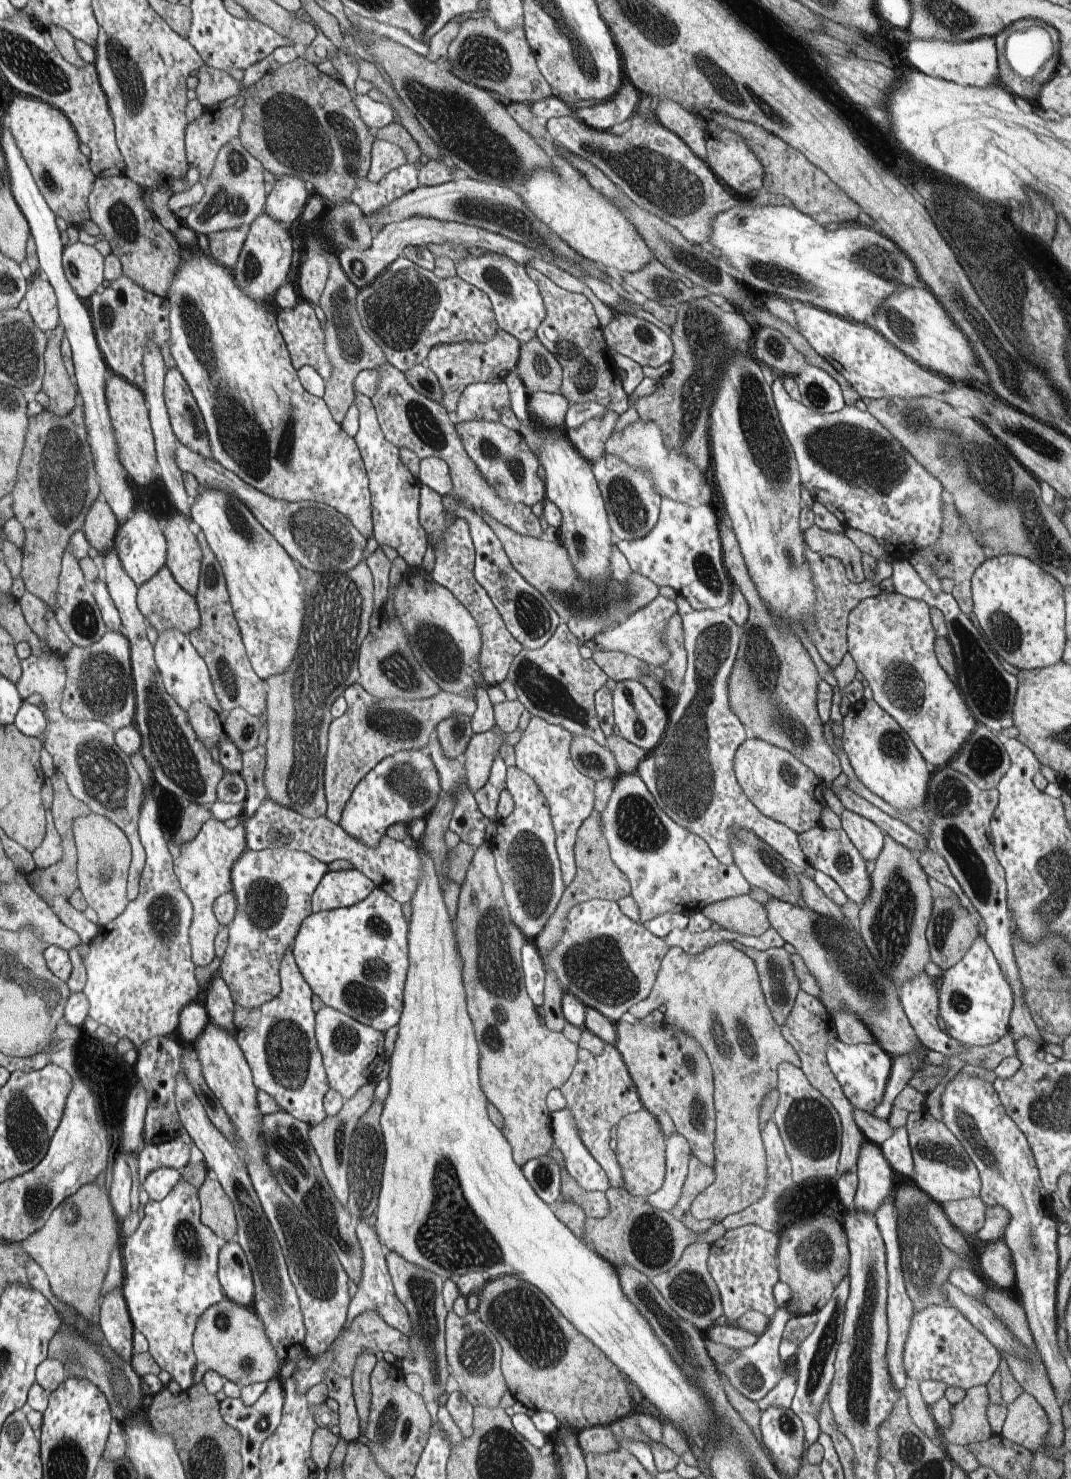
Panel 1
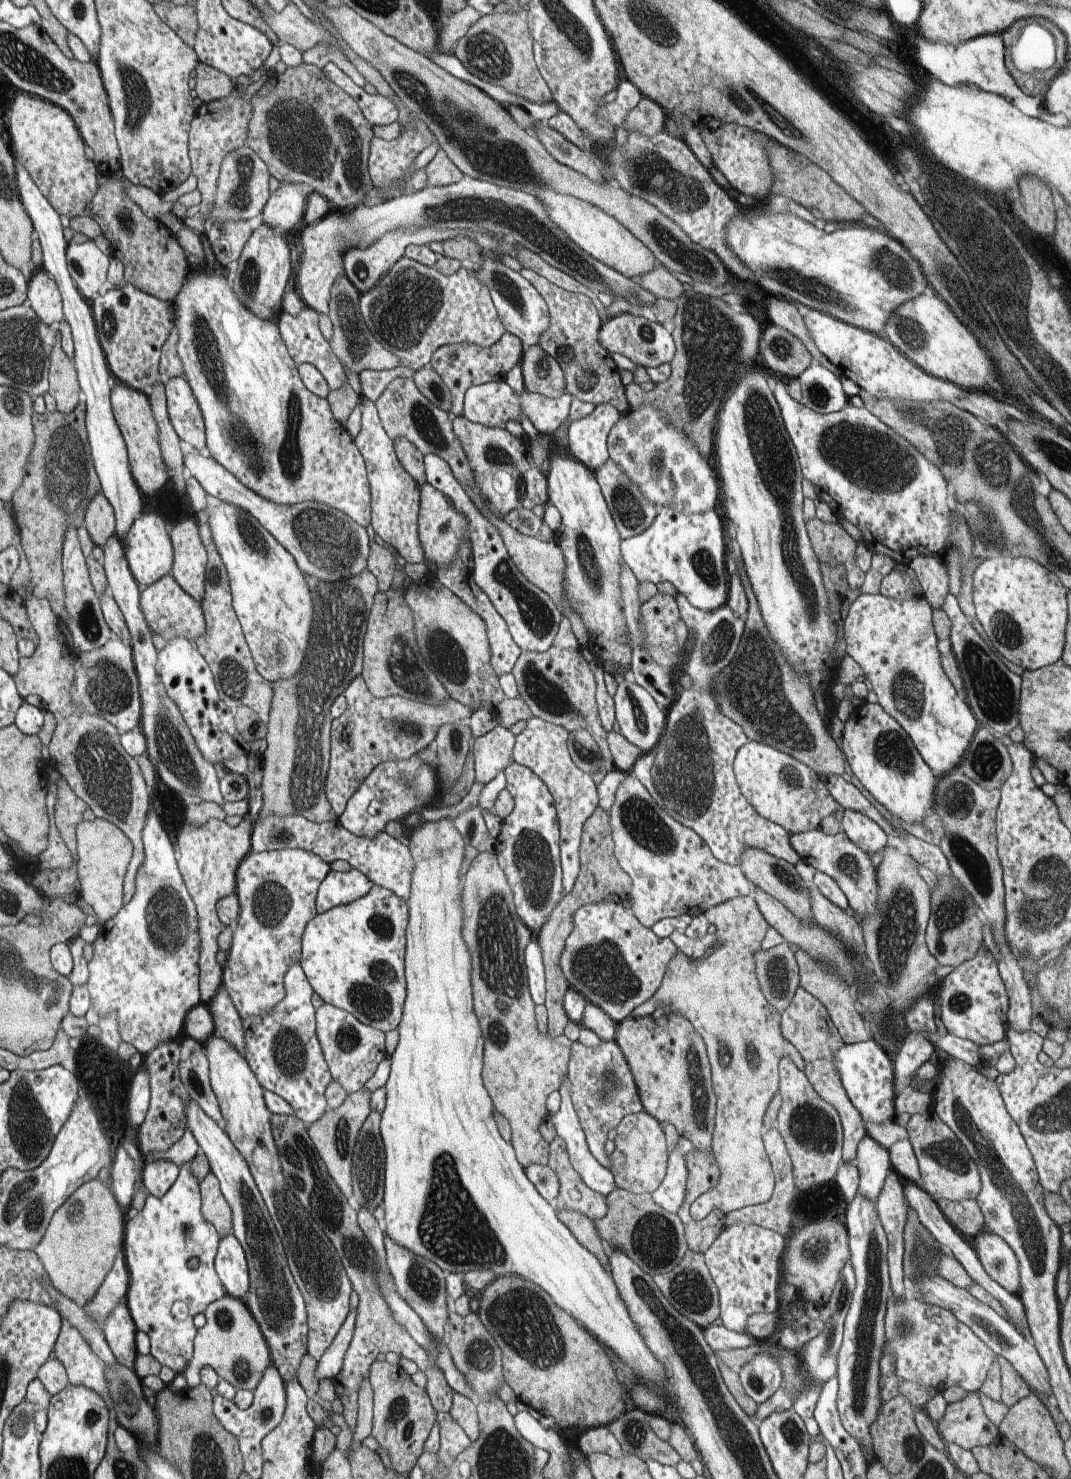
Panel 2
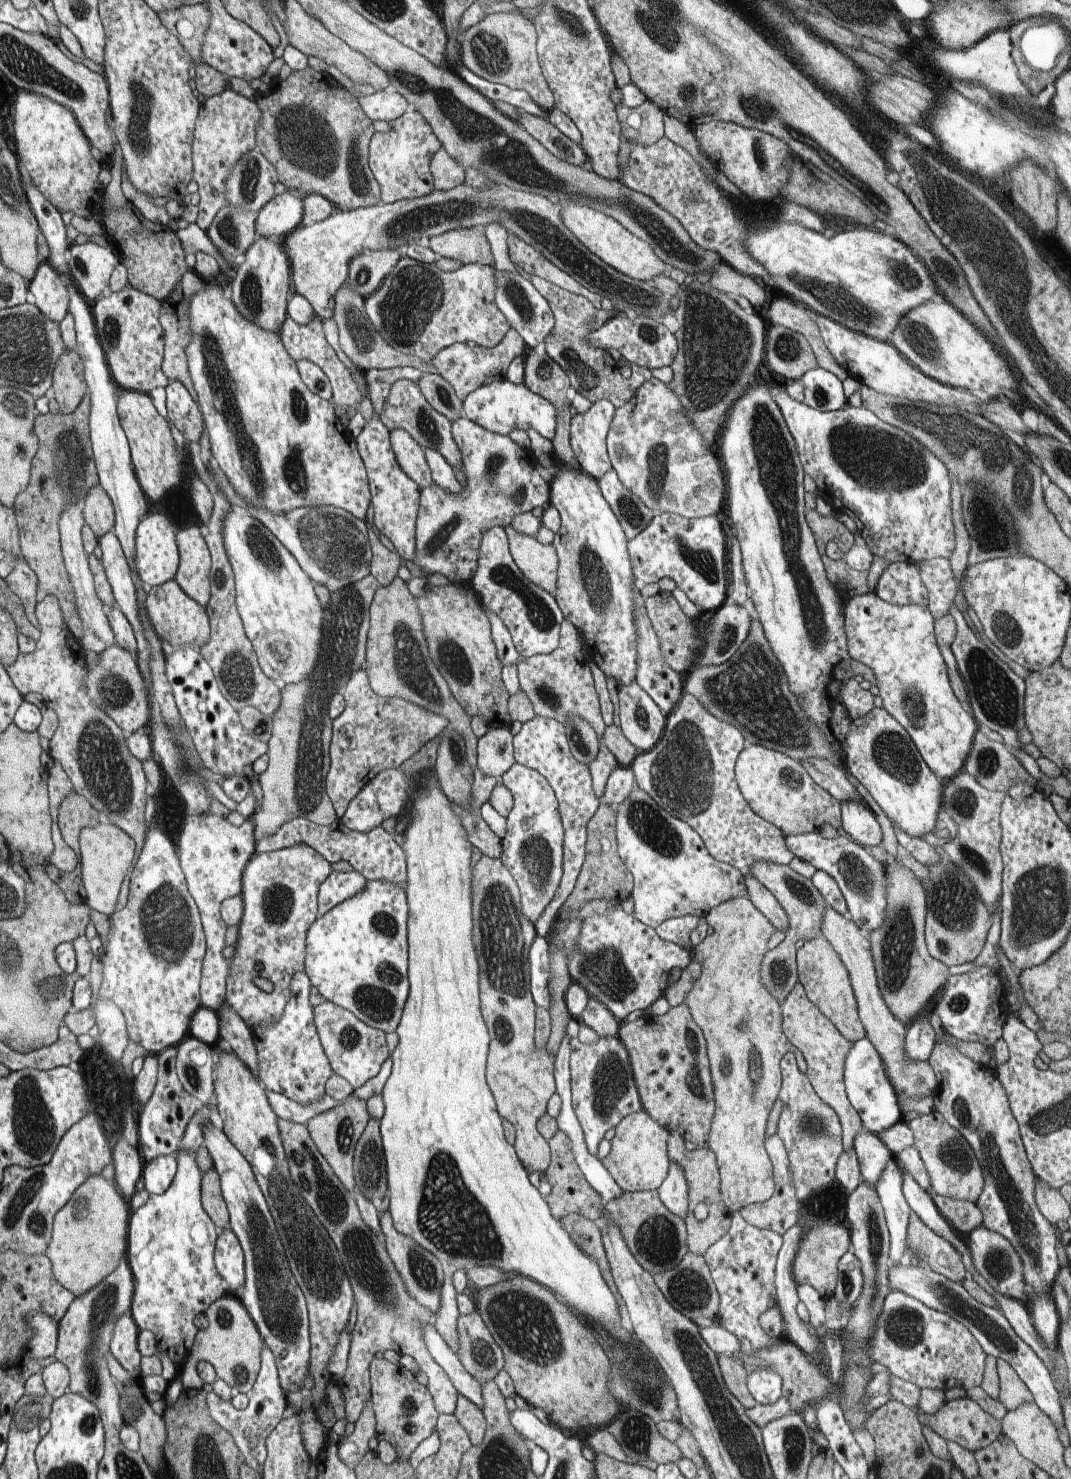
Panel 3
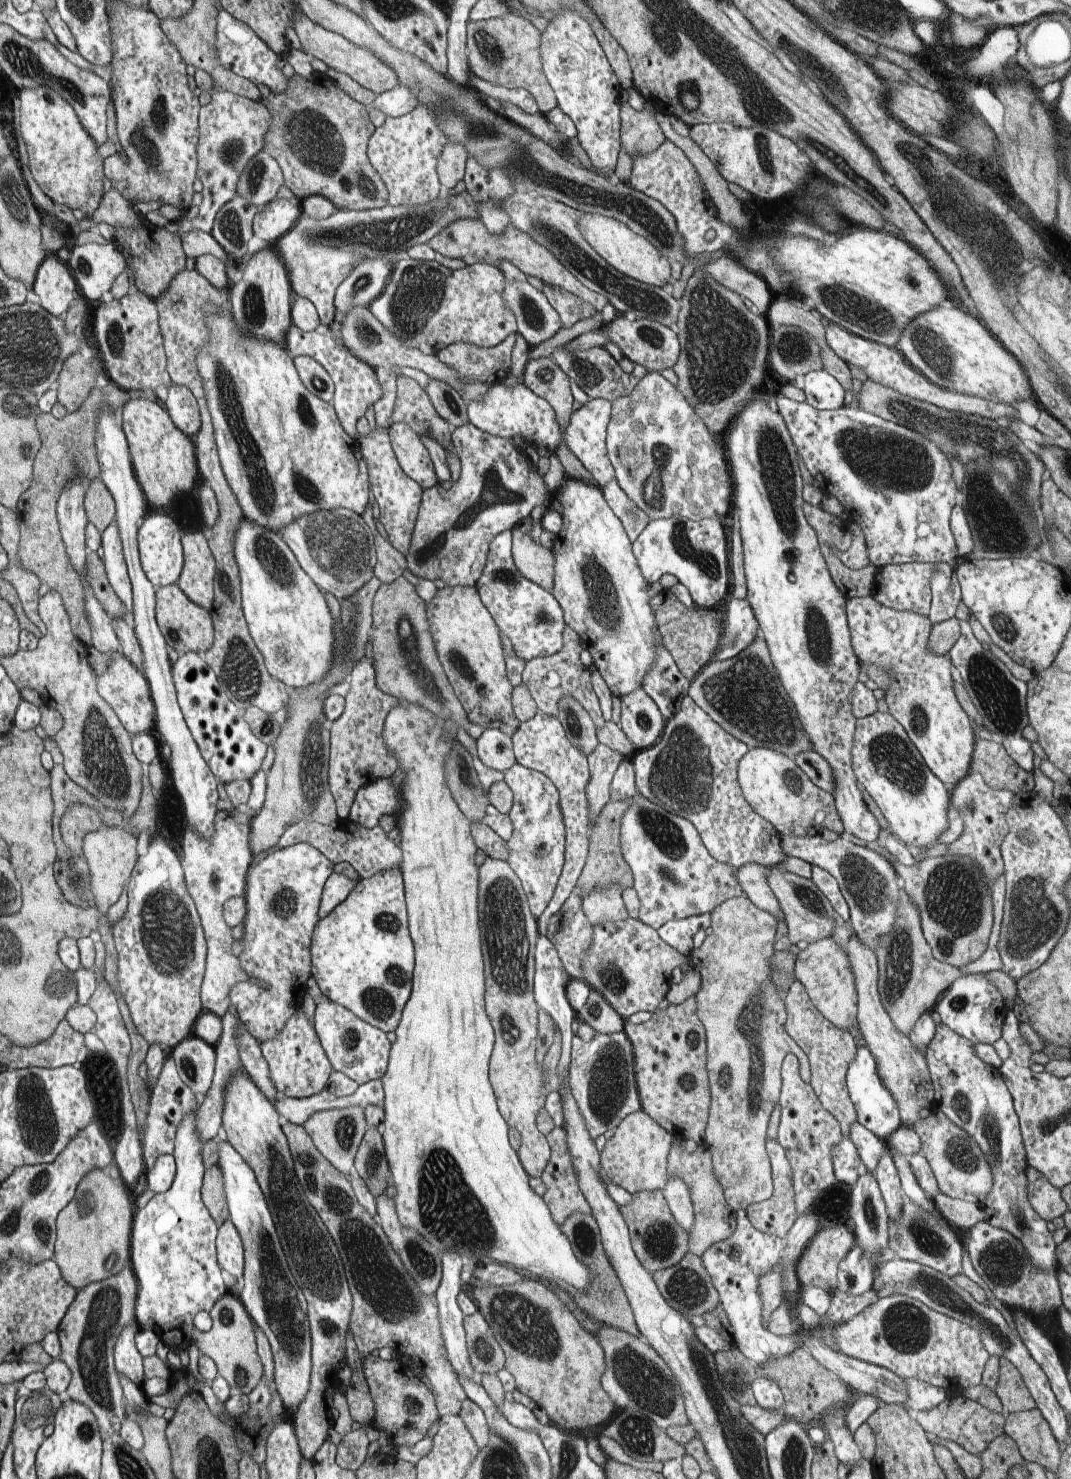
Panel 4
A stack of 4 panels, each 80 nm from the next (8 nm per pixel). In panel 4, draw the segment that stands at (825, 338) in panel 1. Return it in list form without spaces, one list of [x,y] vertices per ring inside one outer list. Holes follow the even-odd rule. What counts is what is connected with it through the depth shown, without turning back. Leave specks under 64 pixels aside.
[[[830,323],[830,328],[825,330],[825,337],[828,346],[848,364],[854,364],[858,368],[862,368],[867,374],[868,379],[874,380],[878,384],[883,384],[888,388],[897,390],[903,395],[920,399],[934,406],[949,411],[962,411],[970,415],[978,415],[986,417],[993,421],[1004,422],[1005,418],[1011,418],[1011,410],[1002,402],[992,402],[972,395],[963,395],[956,391],[949,391],[935,384],[932,384],[922,373],[917,371],[910,363],[907,362],[903,354],[896,350],[895,347],[887,347],[880,343],[859,337],[858,335],[848,332],[840,325]]]

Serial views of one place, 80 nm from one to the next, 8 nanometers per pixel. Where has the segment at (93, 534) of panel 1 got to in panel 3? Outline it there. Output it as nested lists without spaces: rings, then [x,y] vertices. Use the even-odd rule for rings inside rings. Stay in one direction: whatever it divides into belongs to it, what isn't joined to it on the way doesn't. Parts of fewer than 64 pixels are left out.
[[[98,484],[85,496],[83,516],[98,540],[115,525],[115,510],[108,493]]]

